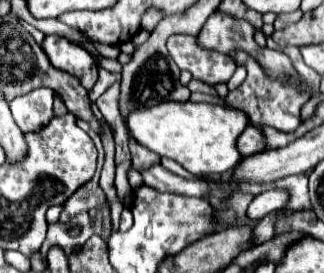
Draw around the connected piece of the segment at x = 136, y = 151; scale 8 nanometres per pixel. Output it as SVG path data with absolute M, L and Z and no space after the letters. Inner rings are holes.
M129 138L129 148L131 148L131 158L133 158L133 168L137 172L145 172L147 168L151 168L151 164L159 164L159 156L147 148L141 148L133 138Z

